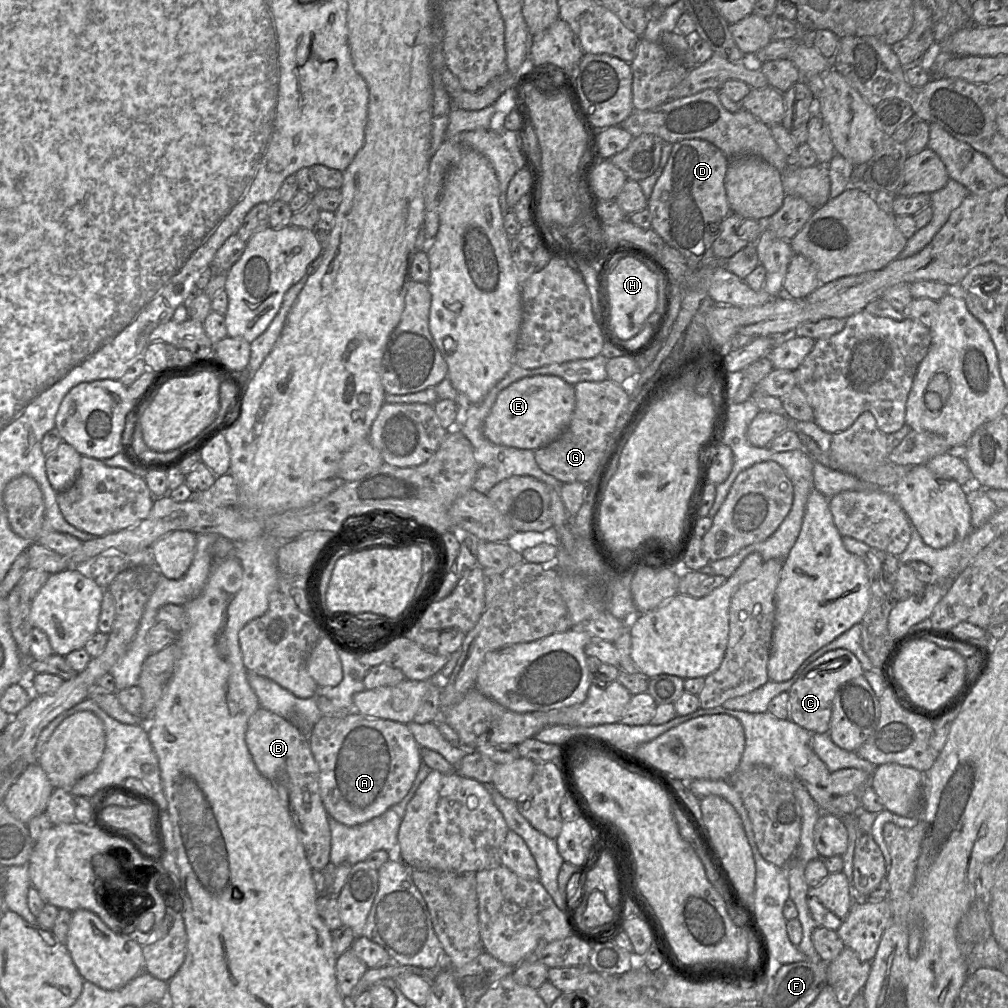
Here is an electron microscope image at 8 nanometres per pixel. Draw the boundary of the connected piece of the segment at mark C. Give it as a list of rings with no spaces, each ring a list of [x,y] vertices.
[[[847,649],[826,652],[810,663],[788,691],[789,719],[812,733],[829,733],[832,704],[839,687],[847,681],[864,675],[857,657]]]

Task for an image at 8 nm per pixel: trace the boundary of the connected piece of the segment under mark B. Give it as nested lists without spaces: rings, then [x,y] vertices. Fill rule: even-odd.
[[[259,707],[249,718],[245,740],[258,771],[271,782],[288,810],[304,846],[310,866],[314,870],[323,870],[330,862],[331,832],[328,814],[320,796],[319,768],[310,750],[308,736],[304,735],[289,720]]]

